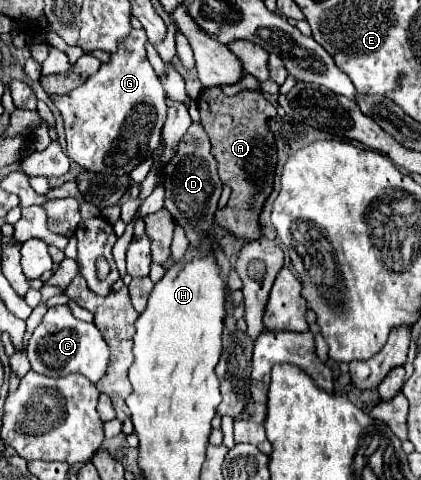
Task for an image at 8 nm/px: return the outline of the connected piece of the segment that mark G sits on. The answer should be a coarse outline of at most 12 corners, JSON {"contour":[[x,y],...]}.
{"contour":[[143,29],[67,95],[67,155],[131,173],[159,147],[167,97]]}

